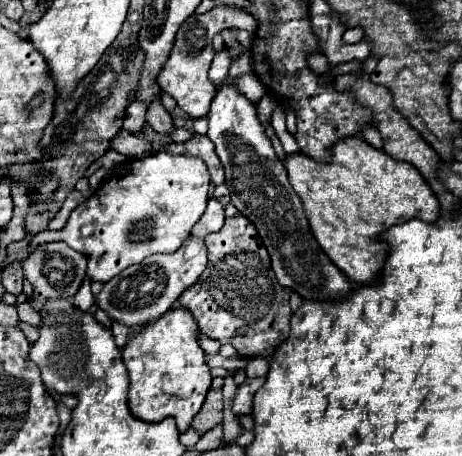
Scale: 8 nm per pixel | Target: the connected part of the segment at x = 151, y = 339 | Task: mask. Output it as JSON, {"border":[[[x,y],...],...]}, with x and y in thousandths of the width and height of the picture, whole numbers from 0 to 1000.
{"border":[[[368,678],[338,704],[316,708],[294,735],[277,735],[264,787],[281,818],[277,888],[290,914],[307,923],[377,914],[394,950],[411,936],[411,923],[433,901],[459,840],[446,779],[429,752],[429,730],[429,708],[407,678]]]}

